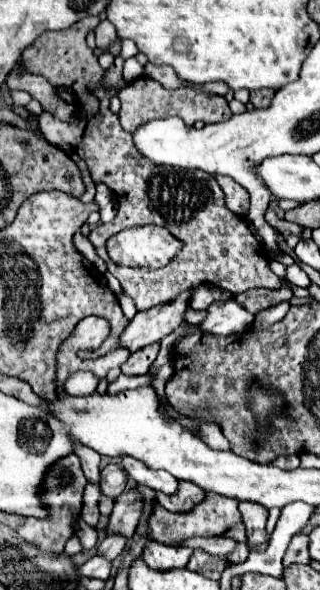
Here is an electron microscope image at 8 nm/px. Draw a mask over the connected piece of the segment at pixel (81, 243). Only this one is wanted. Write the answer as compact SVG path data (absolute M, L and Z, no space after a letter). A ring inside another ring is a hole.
M77 233L77 235L75 235L75 247L77 247L77 251L79 251L83 257L87 257L89 261L95 261L95 259L97 259L97 253L95 253L93 245L91 245L91 243L89 243L89 239L87 239L87 237L83 237L81 233Z

